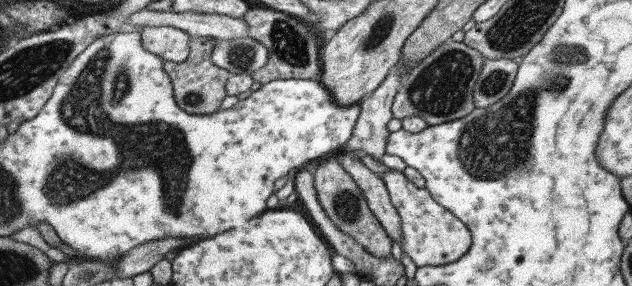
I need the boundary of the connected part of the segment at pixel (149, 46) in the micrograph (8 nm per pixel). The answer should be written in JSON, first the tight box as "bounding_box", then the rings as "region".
{"bounding_box":[138,26,190,63],"region":[[[143,26],[138,30],[140,33],[140,42],[143,49],[149,53],[158,55],[163,61],[181,63],[188,54],[188,40],[190,35],[183,30],[173,26]]]}

